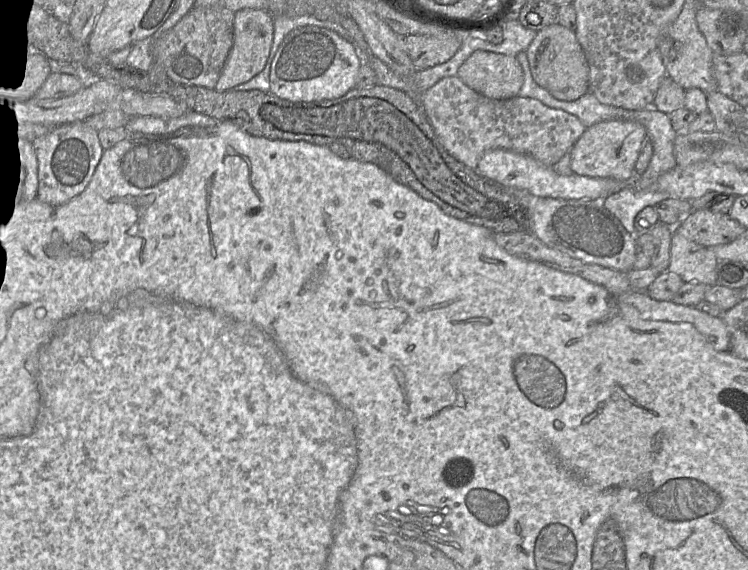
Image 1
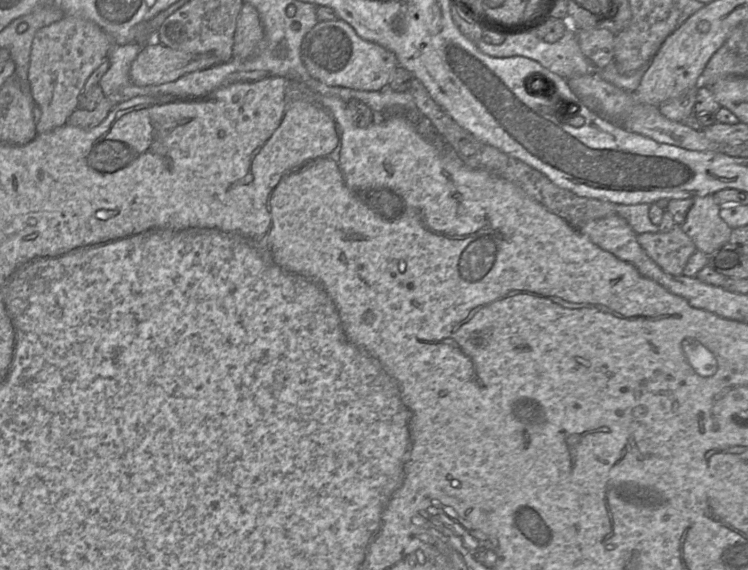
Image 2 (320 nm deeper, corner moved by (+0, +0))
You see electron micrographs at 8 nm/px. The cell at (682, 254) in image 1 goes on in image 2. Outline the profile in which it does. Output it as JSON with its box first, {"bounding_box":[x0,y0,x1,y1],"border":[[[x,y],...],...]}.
{"bounding_box":[680,195,732,255],"border":[[[713,195],[691,199],[693,205],[680,226],[692,239],[696,250],[708,255],[729,241],[732,228],[720,217],[721,206]]]}

